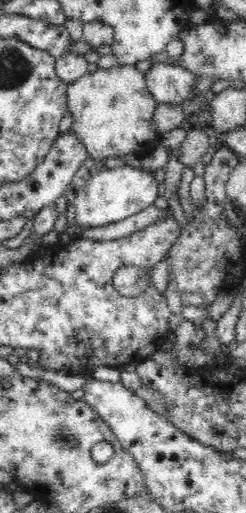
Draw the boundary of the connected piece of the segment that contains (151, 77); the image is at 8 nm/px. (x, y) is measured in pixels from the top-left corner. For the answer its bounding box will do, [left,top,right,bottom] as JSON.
[143,63,194,103]

